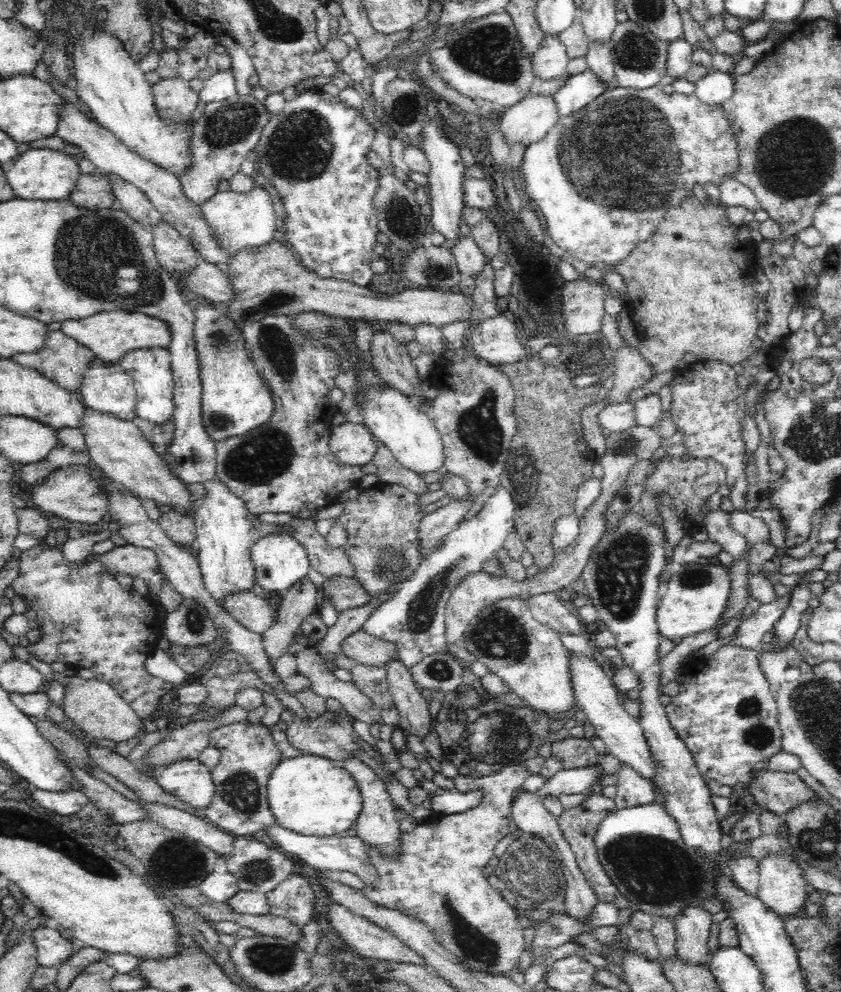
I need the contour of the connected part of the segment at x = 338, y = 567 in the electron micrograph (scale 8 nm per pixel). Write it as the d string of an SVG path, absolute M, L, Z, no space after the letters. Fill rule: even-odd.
M294 518L290 522L275 525L270 534L290 536L304 547L310 564L322 576L350 576L352 577L350 561L346 551L330 547L325 537L318 533L316 521Z

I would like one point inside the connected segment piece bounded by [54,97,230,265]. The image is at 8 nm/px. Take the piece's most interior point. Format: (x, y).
(101, 146)

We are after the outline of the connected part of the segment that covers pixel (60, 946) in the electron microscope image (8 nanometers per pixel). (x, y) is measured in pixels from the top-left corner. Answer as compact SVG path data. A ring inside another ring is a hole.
M53 924L32 930L30 941L41 966L59 966L73 953L70 939L63 938Z

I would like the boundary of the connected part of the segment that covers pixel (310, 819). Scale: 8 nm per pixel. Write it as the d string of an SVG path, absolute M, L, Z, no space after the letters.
M311 755L282 759L267 780L267 799L276 823L309 836L336 836L354 827L362 808L356 781L330 760Z

